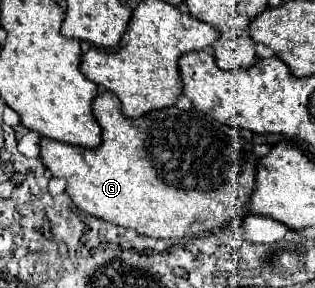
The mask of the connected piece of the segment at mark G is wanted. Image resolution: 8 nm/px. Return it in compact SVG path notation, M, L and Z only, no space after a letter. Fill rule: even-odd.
M110 91L94 99L92 111L102 127L102 143L98 147L66 145L46 137L42 137L40 143L40 161L50 169L52 177L66 179L66 193L82 211L158 239L188 237L224 225L232 227L248 215L244 205L254 189L254 167L258 157L252 153L252 143L240 135L240 129L220 125L214 117L206 115L204 131L204 113L196 109L182 111L178 107L164 107L140 119L128 119L120 111L118 97ZM148 121L152 121L150 127L146 127Z

